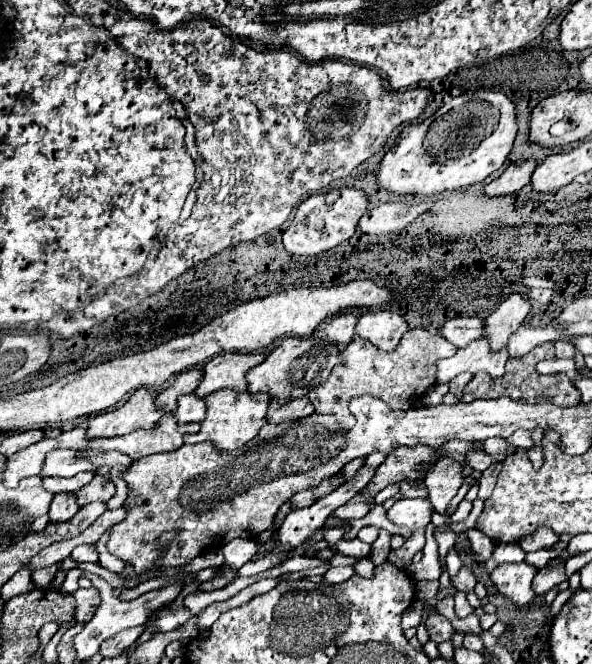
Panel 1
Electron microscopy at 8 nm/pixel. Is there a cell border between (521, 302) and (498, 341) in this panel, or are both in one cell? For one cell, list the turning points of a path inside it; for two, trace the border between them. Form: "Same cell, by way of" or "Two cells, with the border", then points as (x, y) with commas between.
Same cell, by way of (506, 321)

